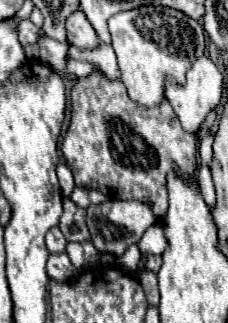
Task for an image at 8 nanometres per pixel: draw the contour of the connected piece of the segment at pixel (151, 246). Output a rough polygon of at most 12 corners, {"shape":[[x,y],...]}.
{"shape":[[160,224],[150,226],[138,242],[142,254],[162,254],[168,240]]}

